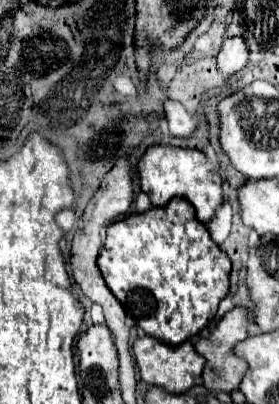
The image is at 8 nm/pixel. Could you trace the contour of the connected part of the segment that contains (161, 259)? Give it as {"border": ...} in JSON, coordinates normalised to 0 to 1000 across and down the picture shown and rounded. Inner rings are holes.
{"border":[[[624,490],[588,515],[538,515],[516,530],[466,530],[459,540],[394,554],[373,614],[351,634],[351,658],[452,777],[473,782],[530,832],[609,856],[645,856],[645,847],[667,847],[731,817],[774,787],[781,752],[817,728],[824,639],[767,604],[746,564],[703,540],[695,510],[652,490]]]}

